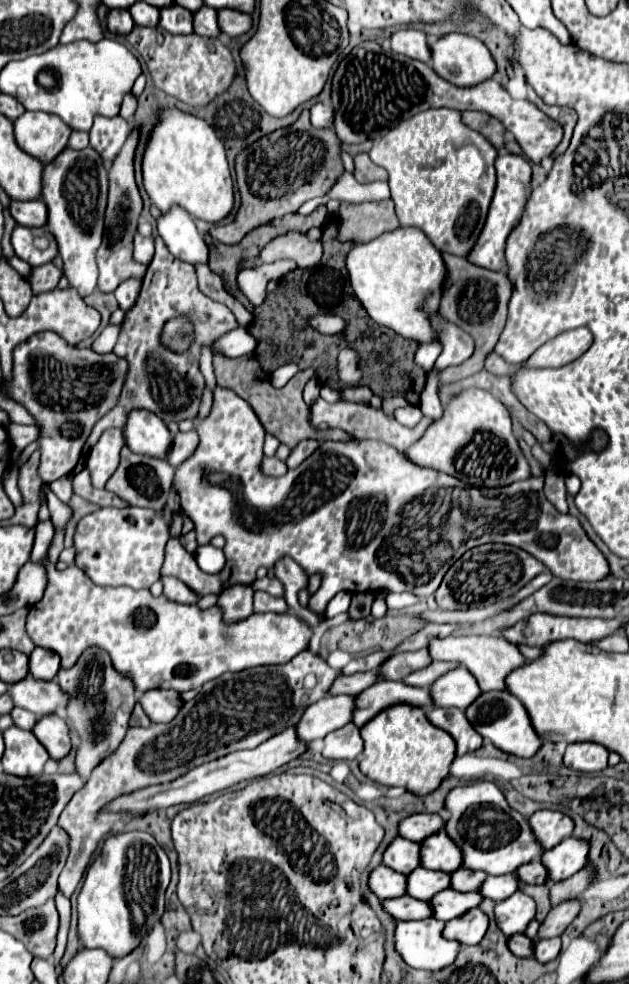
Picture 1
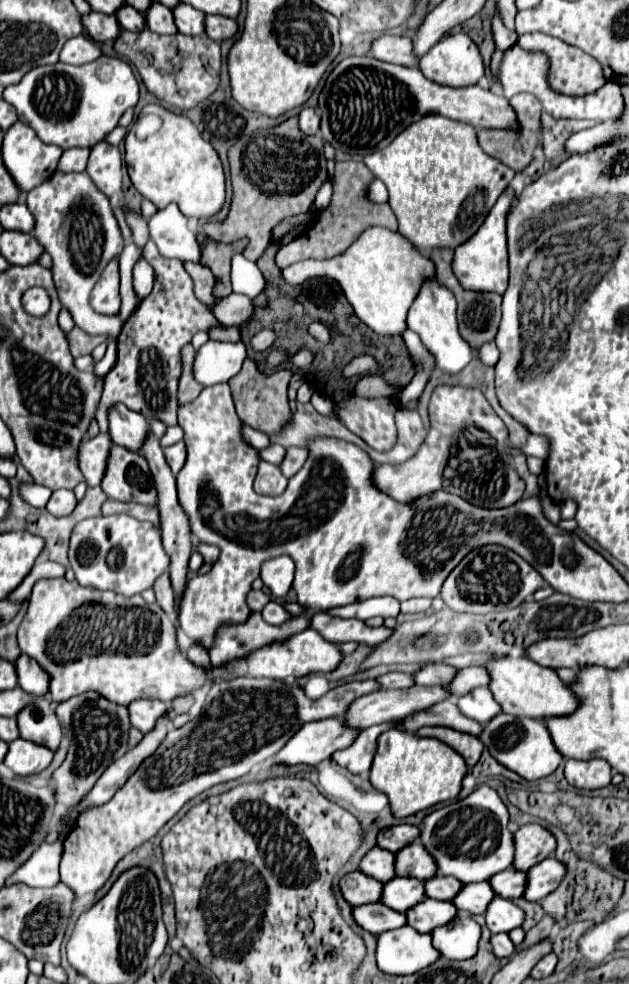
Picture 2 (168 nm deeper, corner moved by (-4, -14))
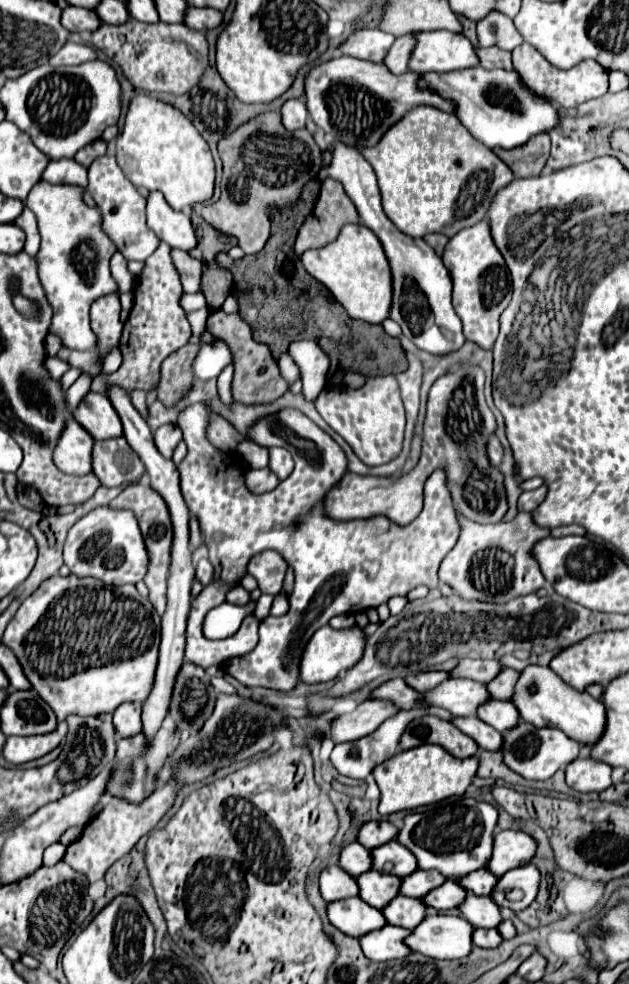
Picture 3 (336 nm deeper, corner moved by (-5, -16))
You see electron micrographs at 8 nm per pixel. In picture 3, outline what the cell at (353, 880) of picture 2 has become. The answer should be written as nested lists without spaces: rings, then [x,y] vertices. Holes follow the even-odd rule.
[[[329,866],[321,872],[321,896],[327,902],[357,896],[357,882],[339,866]]]

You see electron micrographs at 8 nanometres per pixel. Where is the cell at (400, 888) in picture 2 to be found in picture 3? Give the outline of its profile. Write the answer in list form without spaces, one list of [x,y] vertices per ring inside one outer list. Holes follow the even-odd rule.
[[[371,870],[357,876],[357,884],[359,884],[359,896],[373,908],[381,910],[385,908],[385,904],[389,904],[389,900],[395,900],[399,896],[397,888],[401,888],[401,878],[389,874],[381,876],[379,872]]]

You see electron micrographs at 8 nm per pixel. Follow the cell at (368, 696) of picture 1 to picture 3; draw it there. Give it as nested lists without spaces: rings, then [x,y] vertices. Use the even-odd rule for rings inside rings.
[[[469,716],[469,718],[453,718],[451,720],[463,734],[471,736],[479,748],[483,750],[499,750],[501,748],[501,732],[497,732],[495,728],[491,728],[489,724],[485,724],[483,720],[479,720],[477,716]]]

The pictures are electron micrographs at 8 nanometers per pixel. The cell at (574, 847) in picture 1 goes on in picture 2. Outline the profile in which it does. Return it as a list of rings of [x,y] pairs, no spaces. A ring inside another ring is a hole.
[[[546,858],[538,862],[526,872],[526,890],[522,896],[530,902],[542,900],[560,884],[564,874],[566,874],[566,868],[556,858]]]

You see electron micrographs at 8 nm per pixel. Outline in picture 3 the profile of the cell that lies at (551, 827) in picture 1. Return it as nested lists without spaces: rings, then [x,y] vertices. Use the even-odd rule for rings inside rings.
[[[503,830],[495,832],[495,846],[493,856],[487,864],[487,868],[495,876],[503,876],[505,872],[519,868],[521,864],[527,864],[533,860],[537,852],[537,840],[521,830]]]

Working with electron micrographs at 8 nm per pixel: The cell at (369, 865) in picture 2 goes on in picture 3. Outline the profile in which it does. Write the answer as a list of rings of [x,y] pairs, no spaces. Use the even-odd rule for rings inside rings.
[[[359,842],[345,846],[341,852],[341,868],[351,876],[361,876],[361,872],[369,872],[373,868],[371,850],[361,846]]]

